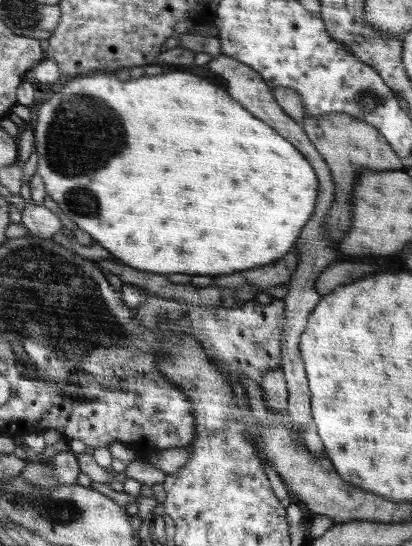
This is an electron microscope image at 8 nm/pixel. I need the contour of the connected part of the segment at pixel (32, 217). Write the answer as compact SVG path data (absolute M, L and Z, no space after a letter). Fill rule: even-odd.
M27 203L22 211L21 223L29 232L29 236L41 239L57 239L60 236L62 223L45 205Z

